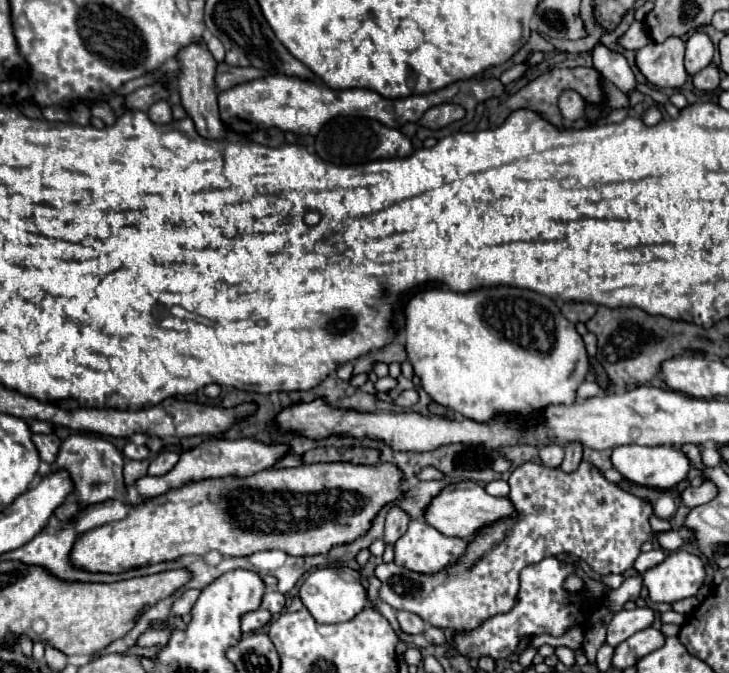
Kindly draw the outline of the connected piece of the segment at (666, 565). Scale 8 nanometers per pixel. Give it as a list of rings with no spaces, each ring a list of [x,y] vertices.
[[[673,551],[663,563],[643,573],[651,601],[675,603],[695,597],[705,583],[705,563],[687,551]]]

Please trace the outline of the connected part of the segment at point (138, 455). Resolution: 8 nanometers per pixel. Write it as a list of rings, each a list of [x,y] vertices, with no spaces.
[[[127,441],[123,447],[123,455],[125,455],[125,459],[147,459],[149,449],[145,445],[135,445],[133,441]]]

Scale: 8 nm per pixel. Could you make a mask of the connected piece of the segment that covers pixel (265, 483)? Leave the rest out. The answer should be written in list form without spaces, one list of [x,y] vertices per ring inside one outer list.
[[[317,463],[317,465],[299,465],[295,469],[269,469],[269,471],[259,471],[251,477],[223,477],[223,479],[205,479],[205,481],[199,481],[199,483],[189,483],[189,485],[183,485],[179,489],[171,489],[167,491],[165,495],[159,495],[147,503],[141,503],[137,507],[133,507],[133,511],[121,519],[121,521],[113,521],[113,523],[107,523],[107,525],[101,525],[101,527],[95,527],[95,529],[89,529],[85,531],[73,551],[71,551],[71,561],[77,565],[77,567],[83,567],[87,571],[103,571],[103,573],[123,573],[127,569],[133,569],[133,567],[145,567],[145,565],[153,565],[153,563],[161,563],[161,561],[173,561],[173,559],[179,559],[183,555],[205,555],[209,551],[219,551],[221,555],[225,557],[247,557],[247,555],[253,555],[253,553],[259,553],[259,551],[267,551],[267,549],[281,549],[285,551],[287,555],[317,555],[317,553],[329,553],[333,547],[337,545],[345,545],[345,543],[353,543],[355,539],[363,537],[371,525],[373,525],[373,519],[377,517],[377,513],[381,511],[381,507],[389,505],[389,503],[395,503],[399,501],[405,491],[399,489],[403,483],[403,471],[393,465],[393,463],[381,463],[381,465],[353,465],[353,463]]]

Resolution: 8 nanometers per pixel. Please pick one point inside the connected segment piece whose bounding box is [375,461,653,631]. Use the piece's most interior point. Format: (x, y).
(581, 513)

